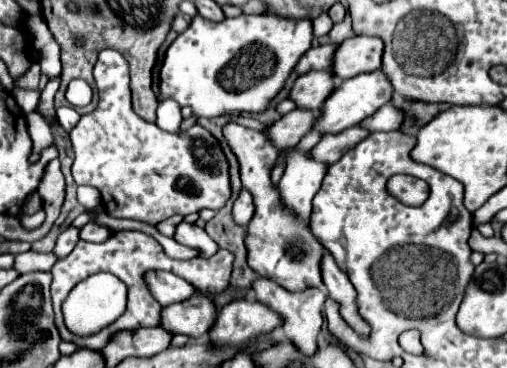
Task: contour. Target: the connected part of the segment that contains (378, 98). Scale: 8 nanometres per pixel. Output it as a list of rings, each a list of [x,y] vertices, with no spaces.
[[[376,69],[372,73],[362,73],[360,77],[352,77],[348,81],[342,81],[334,89],[334,93],[328,97],[328,101],[322,105],[322,117],[316,123],[316,127],[322,133],[340,133],[352,125],[358,125],[366,117],[374,115],[382,105],[386,105],[392,99],[392,95],[394,95],[392,83],[382,69]]]

